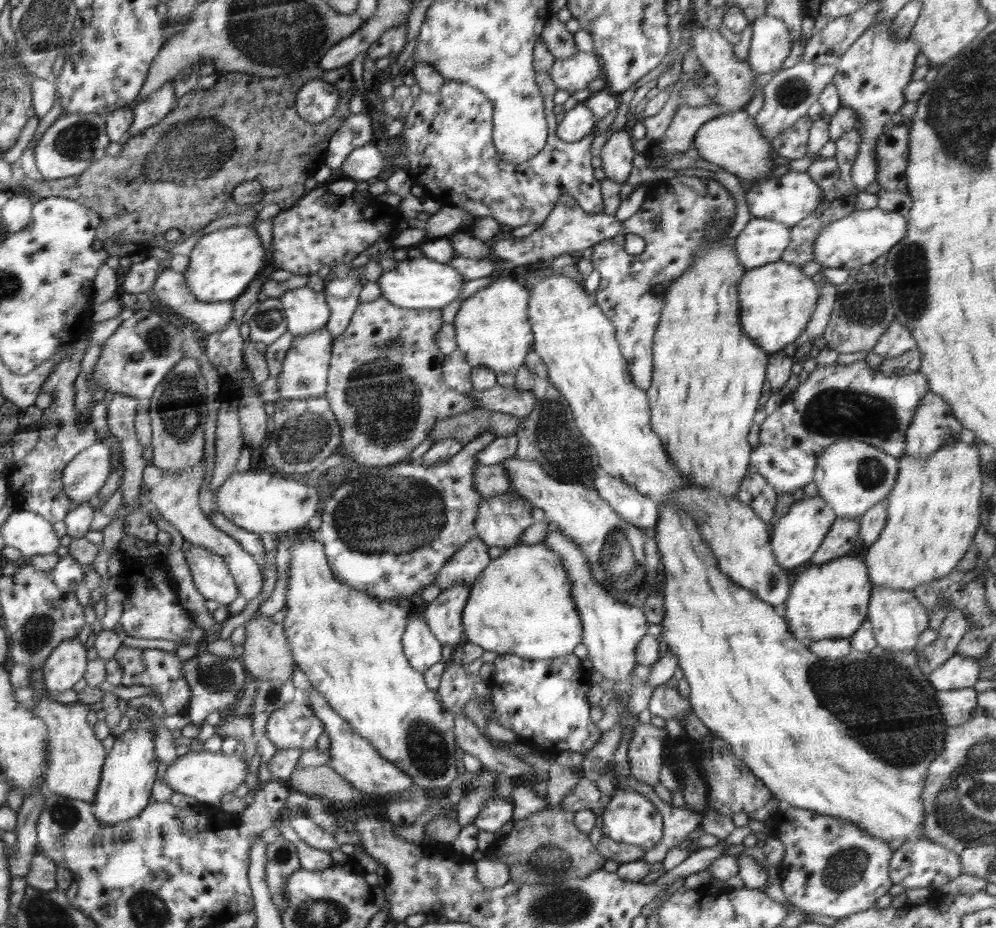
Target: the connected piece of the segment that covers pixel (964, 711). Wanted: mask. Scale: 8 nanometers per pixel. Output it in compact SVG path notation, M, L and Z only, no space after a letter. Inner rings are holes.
M973 686L938 691L937 701L940 705L940 712L945 726L960 726L969 721L978 707L978 693Z

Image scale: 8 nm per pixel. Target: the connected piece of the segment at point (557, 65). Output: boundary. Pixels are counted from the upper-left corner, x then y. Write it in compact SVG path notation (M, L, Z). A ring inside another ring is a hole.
M578 52L568 59L555 59L551 76L557 89L576 93L602 75L602 62L595 52Z

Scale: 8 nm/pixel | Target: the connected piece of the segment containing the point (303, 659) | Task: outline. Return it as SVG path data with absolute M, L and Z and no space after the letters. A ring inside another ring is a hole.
M297 531L292 534L281 535L281 539L282 538L285 538L286 542L289 542L289 549L292 550L288 574L288 591L286 592L285 603L285 607L288 607L288 613L283 620L283 628L286 640L288 640L288 644L290 644L293 652L295 664L304 672L304 674L306 674L311 684L321 692L321 695L326 699L328 706L342 716L348 724L351 724L351 727L362 738L369 740L370 744L373 745L376 752L378 752L382 758L397 764L397 767L401 768L404 772L408 772L408 775L410 775L412 781L414 781L414 786L427 788L431 796L447 796L451 782L458 775L456 760L459 757L459 751L455 741L455 734L453 733L455 718L451 712L448 712L443 708L441 696L437 691L426 687L423 673L414 670L404 654L401 640L411 616L406 614L404 608L401 607L401 605L397 605L395 602L376 598L372 595L362 594L349 584L336 580L331 572L330 564L328 564L328 558L326 557L323 543L316 533L304 534Z

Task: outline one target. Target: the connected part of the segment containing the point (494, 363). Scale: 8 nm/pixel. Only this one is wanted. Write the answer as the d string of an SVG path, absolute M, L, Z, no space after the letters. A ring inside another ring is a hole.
M499 277L487 287L462 301L462 306L455 315L453 325L456 333L458 350L465 355L471 367L486 367L499 373L514 374L523 365L526 355L533 350L533 334L528 320L527 305L530 300L528 286L523 286L511 277Z

